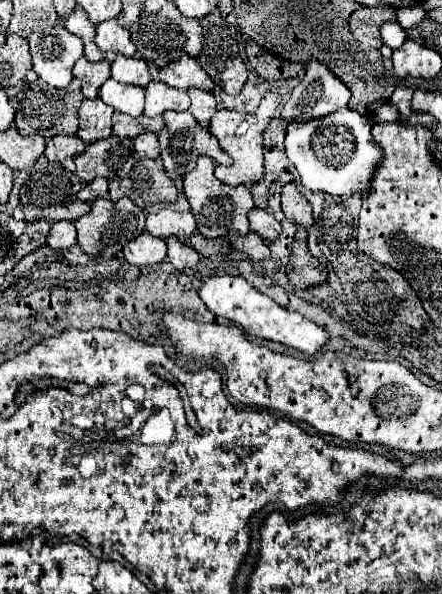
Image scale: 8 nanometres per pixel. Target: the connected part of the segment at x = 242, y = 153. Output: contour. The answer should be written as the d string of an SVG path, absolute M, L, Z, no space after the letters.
M263 105L255 115L245 115L245 113L229 111L229 109L221 109L213 115L209 133L213 137L217 137L223 151L227 151L233 157L231 167L223 167L223 165L215 167L215 175L217 175L219 181L223 181L231 187L251 185L251 183L263 181L263 153L265 153L265 149L263 149L263 131L267 129L269 121L273 119L273 113L275 113L275 109Z

